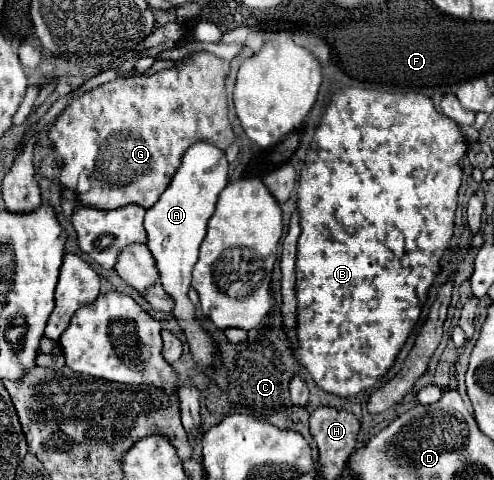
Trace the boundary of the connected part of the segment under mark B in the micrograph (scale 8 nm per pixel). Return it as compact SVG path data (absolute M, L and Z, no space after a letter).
M341 87L333 93L331 103L315 131L313 143L307 149L305 165L299 175L299 191L297 191L301 235L297 239L297 261L295 261L295 273L297 273L295 291L299 301L297 305L299 349L295 351L295 359L323 391L339 397L353 397L365 389L371 389L389 371L389 367L393 367L401 347L405 345L409 333L419 321L421 307L427 301L427 291L439 273L439 259L453 235L457 191L461 187L461 175L463 175L459 163L465 151L467 151L465 133L459 129L459 125L453 119L437 111L433 101L423 93L381 93L361 87Z

